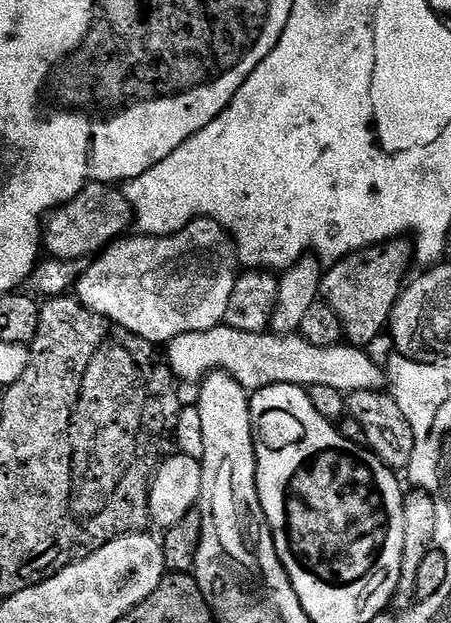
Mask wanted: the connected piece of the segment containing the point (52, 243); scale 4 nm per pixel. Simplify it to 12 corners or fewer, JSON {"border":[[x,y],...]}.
{"border":[[87,184],[48,213],[51,259],[84,262],[133,224],[119,187]]}

